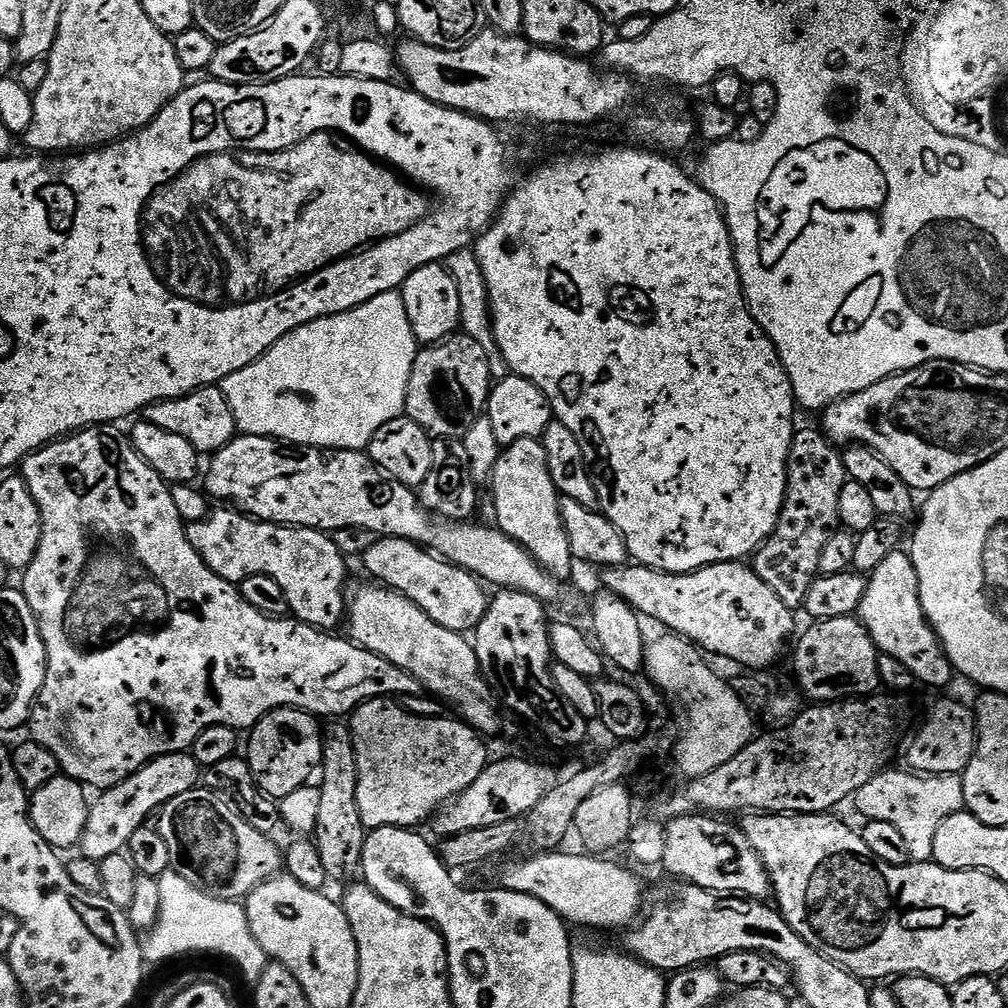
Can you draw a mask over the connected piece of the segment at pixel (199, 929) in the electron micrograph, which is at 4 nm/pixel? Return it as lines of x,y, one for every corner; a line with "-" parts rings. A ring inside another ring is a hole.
171,870
159,877
159,881
162,890
160,913
142,944
144,959
149,965
172,960
175,956
184,956
187,952
217,952
218,955
233,960
244,971
248,982
254,982
260,977
266,957
250,930
243,903
214,898
198,890
198,886
190,886
186,878

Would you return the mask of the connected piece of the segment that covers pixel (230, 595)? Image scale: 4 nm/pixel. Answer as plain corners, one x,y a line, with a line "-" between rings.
97,426
86,428
83,432
73,432
71,436
44,445
22,461
24,481
28,483
34,502
38,502
44,523
38,554
34,562
30,562
30,566
22,572
22,591
46,646
46,674
40,694
32,706
30,736
46,746
54,758
58,758
63,775
89,789
107,790
130,778
151,760
175,752
188,752
198,734
202,734
202,730
210,730
210,726
215,724
225,724
237,730
251,730
275,708
299,708
301,712
317,718
344,718
367,700
421,695
420,683
406,674
406,670
394,666
394,662
370,650
359,648
351,639
343,635
336,636
340,634
328,630
311,628
295,618
277,618
262,614
262,610
254,610
254,606
242,598
239,587
214,574
214,570
206,566
194,546
190,546
188,530
180,519
178,506
174,506
171,487
133,450
131,439
125,433
123,436
118,429
116,426

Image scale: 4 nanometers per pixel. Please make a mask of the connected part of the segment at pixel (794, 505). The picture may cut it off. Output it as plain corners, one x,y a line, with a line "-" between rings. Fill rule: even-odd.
819,427
793,431
784,509
772,536
750,560
752,571
778,594
778,598
782,598
787,608
803,609
810,586
820,576
822,548
841,527
838,500
842,498
842,488
848,480
841,449

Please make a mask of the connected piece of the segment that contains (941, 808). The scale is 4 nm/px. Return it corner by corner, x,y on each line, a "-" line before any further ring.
885,770
870,778
870,782
856,792
854,805
865,821
890,822
890,826
896,827
910,850
910,861
931,861
938,826
942,826
950,814
964,808
964,781
959,775
926,776
907,770
892,771

